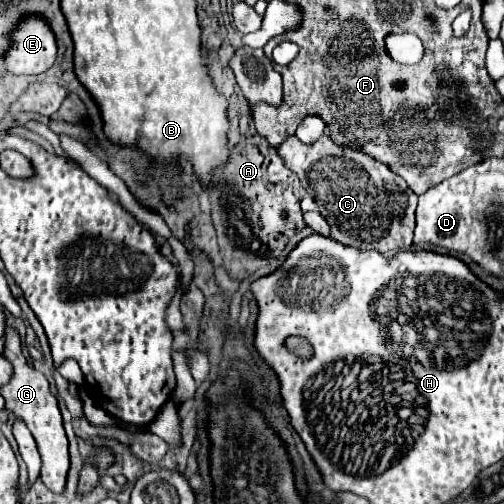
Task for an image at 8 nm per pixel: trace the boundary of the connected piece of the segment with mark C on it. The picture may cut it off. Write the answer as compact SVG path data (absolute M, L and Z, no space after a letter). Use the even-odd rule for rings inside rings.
M328 131L314 143L302 143L296 135L288 135L276 151L284 165L300 177L302 187L312 195L320 215L328 221L334 239L358 249L376 249L380 253L412 247L418 195L402 177L392 173L390 167L374 161L362 151L336 145ZM374 201L378 201L378 207L374 207Z

